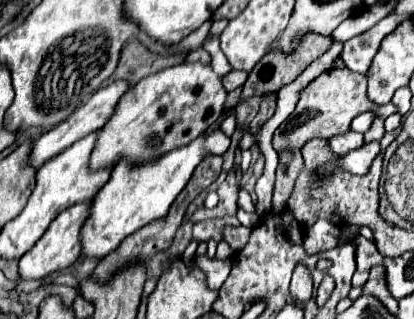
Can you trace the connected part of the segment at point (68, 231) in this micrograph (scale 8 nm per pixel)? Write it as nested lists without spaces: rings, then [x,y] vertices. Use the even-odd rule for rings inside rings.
[[[86,204],[72,206],[56,216],[56,220],[48,226],[42,238],[18,260],[20,280],[42,280],[54,272],[60,272],[72,266],[78,260],[78,224],[82,224],[82,212],[86,212]]]

